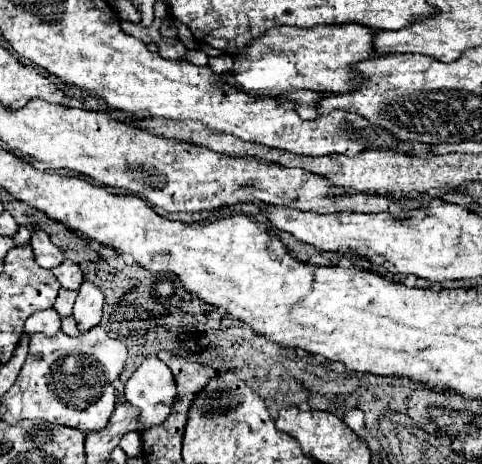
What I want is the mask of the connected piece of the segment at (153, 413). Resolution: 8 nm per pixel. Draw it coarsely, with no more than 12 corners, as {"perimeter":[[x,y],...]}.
{"perimeter":[[147,357],[125,397],[141,409],[141,429],[161,425],[177,399],[175,377]]}

